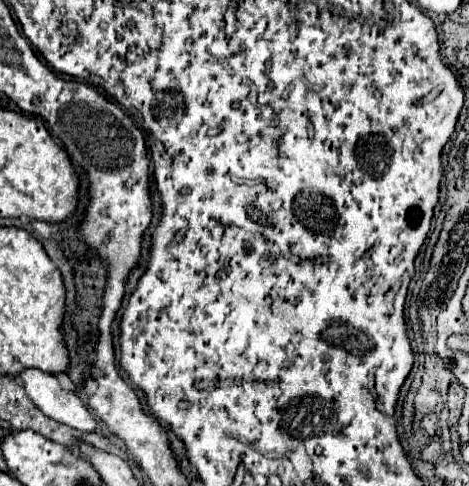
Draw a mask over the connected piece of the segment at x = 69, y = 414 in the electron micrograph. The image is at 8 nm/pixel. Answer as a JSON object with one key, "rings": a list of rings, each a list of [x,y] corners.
{"rings":[[[22,370],[18,374],[30,400],[50,418],[68,424],[82,432],[96,430],[96,420],[84,406],[84,402],[70,390],[64,390],[52,374],[42,370]]]}

